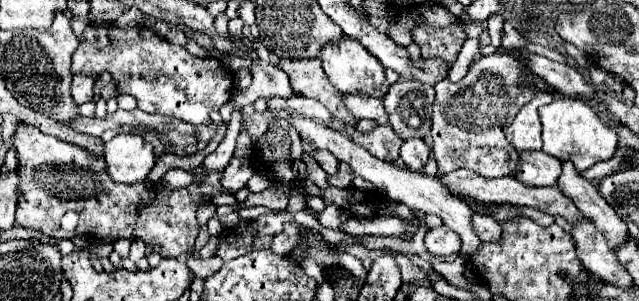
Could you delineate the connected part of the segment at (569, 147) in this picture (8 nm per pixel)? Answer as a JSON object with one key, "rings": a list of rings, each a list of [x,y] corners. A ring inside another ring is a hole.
{"rings":[[[557,96],[551,104],[539,108],[539,116],[543,124],[543,152],[563,162],[571,160],[579,172],[601,160],[613,158],[617,150],[617,134],[607,128],[583,100],[567,100],[565,96]]]}

